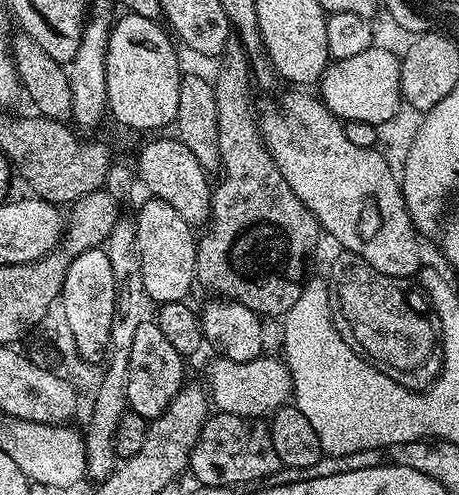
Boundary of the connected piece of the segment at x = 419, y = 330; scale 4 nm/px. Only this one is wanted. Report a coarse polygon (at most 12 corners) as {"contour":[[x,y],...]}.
{"contour":[[365,259],[331,261],[331,318],[389,379],[443,371],[437,329]]}

